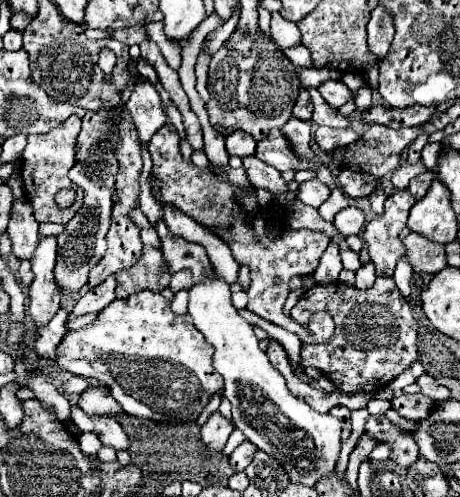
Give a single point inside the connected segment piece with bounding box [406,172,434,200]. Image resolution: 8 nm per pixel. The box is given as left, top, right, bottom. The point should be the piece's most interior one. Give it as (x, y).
(419, 185)

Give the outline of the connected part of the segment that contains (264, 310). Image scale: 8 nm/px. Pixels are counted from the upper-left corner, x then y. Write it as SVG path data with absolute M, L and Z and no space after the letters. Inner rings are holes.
M166 124L160 128L148 142L148 150L152 156L152 178L156 192L154 196L170 206L176 206L180 212L194 218L198 224L206 226L212 234L220 236L232 250L234 260L242 266L250 268L250 290L248 290L248 310L258 314L260 318L278 324L290 332L294 332L304 344L318 344L326 342L334 334L334 320L330 314L314 314L308 322L308 326L300 326L292 318L284 316L282 306L286 302L288 282L290 278L312 274L318 266L318 260L322 252L328 248L330 238L324 232L314 230L282 230L278 236L270 236L266 232L264 236L254 234L254 216L244 210L238 192L240 190L252 190L252 184L248 182L248 176L244 174L244 168L224 168L218 172L212 164L206 168L198 168L192 162L186 162L178 150L180 136L172 124ZM160 190L160 194L158 194Z

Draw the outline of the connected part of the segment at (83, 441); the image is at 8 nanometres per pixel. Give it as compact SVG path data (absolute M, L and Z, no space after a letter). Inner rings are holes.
M82 432L80 438L78 438L78 442L80 442L80 450L82 450L84 454L90 454L92 460L96 460L96 452L98 452L100 446L102 446L102 442L96 438L96 434Z

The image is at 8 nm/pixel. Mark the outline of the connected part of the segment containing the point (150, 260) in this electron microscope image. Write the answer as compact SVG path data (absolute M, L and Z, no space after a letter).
M144 246L136 266L132 266L128 270L120 270L116 274L116 280L118 280L116 296L128 298L130 294L136 294L140 290L162 292L170 282L170 274L168 274L168 268L164 264L161 250Z

